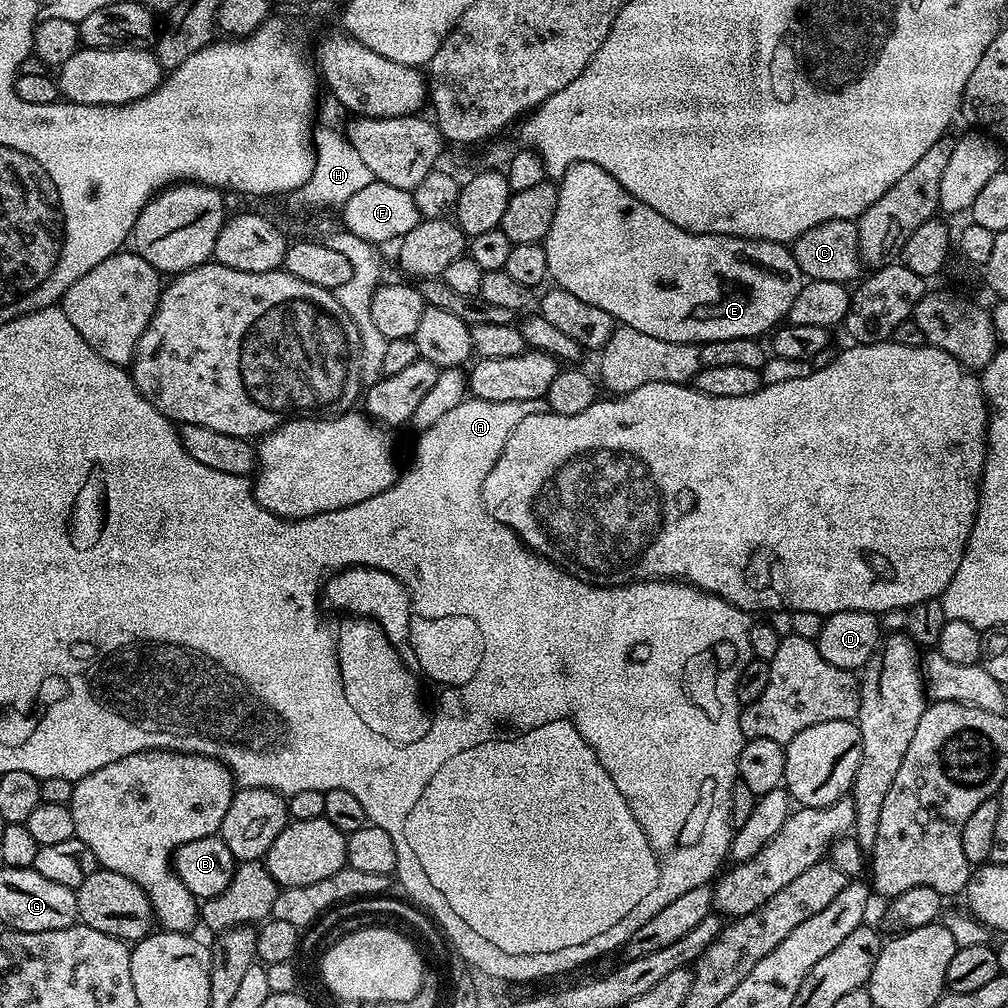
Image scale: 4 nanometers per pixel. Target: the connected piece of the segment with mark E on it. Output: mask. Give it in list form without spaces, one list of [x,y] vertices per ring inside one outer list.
[[[578,162],[571,164],[566,170],[564,176],[559,177],[558,187],[558,210],[554,213],[554,222],[550,226],[550,234],[546,234],[544,239],[544,249],[546,250],[546,262],[548,263],[549,277],[559,287],[565,288],[570,294],[574,294],[574,298],[582,298],[582,302],[590,302],[590,306],[598,306],[598,310],[606,310],[606,314],[610,314],[612,319],[626,327],[633,327],[640,330],[644,334],[650,334],[653,338],[660,338],[665,342],[674,343],[690,343],[690,344],[709,344],[710,342],[718,342],[726,338],[760,338],[765,334],[771,333],[787,317],[790,306],[794,306],[794,298],[798,298],[798,290],[802,290],[802,286],[806,283],[806,277],[798,270],[798,262],[794,262],[791,251],[783,244],[775,244],[769,240],[751,240],[750,238],[742,238],[741,236],[719,236],[718,234],[702,234],[701,232],[687,232],[678,226],[674,226],[674,222],[670,222],[670,218],[662,218],[662,214],[658,214],[658,210],[654,210],[650,206],[646,206],[646,202],[642,202],[638,198],[634,198],[634,194],[626,191],[619,182],[610,174],[606,174],[606,170],[602,170],[602,166],[594,166],[594,162]]]

